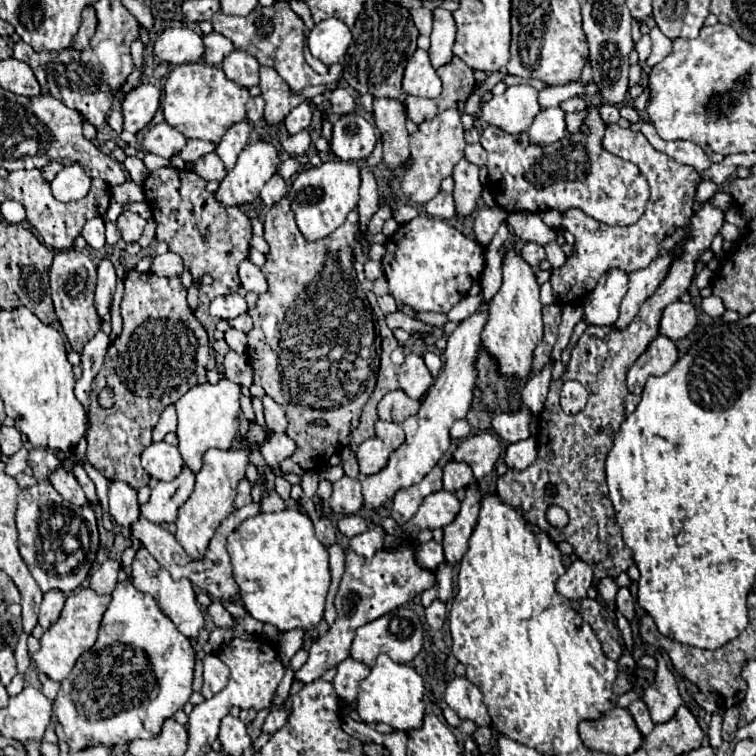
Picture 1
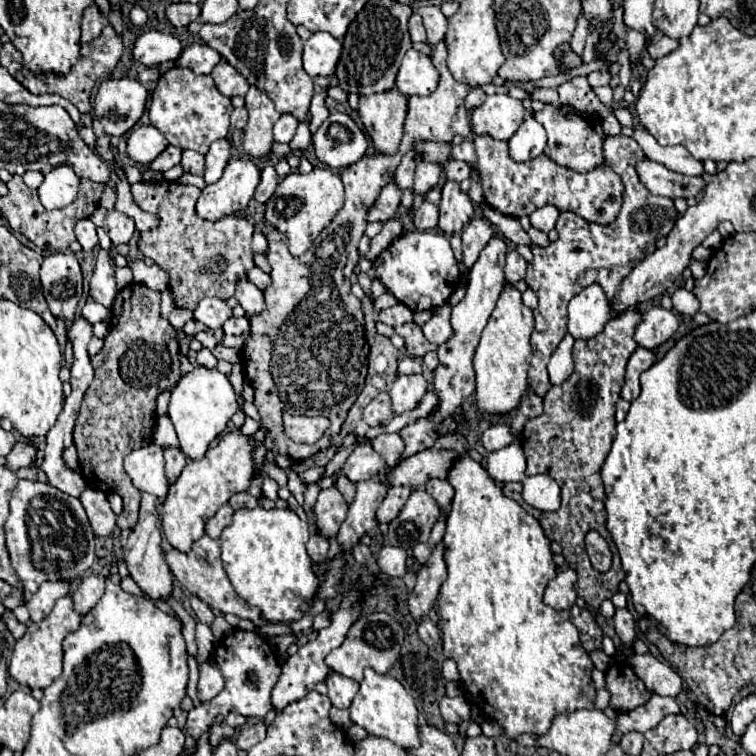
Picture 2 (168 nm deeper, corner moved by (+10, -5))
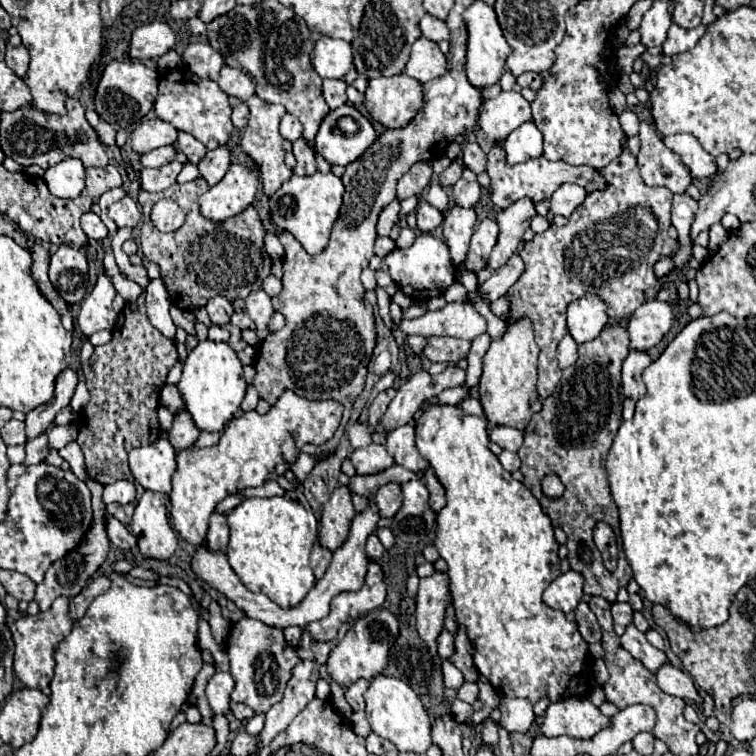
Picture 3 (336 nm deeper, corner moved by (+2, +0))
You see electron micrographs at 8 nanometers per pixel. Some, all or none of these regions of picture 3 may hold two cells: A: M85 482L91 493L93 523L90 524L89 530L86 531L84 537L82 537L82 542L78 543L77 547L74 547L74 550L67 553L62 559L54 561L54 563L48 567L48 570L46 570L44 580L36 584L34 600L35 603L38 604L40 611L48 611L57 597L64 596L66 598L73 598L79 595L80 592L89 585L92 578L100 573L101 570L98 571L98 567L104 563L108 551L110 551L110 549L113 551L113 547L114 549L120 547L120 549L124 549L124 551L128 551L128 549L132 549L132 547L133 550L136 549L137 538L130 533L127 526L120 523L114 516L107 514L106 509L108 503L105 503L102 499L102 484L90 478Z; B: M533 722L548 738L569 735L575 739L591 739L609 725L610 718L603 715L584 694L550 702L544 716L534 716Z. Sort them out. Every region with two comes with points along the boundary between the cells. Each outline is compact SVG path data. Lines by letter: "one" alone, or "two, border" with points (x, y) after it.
A: two, border (107, 514), (105, 516), (105, 527), (112, 547)
B: one

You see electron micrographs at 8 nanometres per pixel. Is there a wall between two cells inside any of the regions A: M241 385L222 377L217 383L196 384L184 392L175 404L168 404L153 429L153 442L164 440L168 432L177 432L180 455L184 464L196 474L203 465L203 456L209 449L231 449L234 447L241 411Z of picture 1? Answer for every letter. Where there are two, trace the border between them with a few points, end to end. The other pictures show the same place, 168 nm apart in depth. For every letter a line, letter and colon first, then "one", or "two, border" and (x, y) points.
A: two, border (175, 404), (176, 418), (177, 431)

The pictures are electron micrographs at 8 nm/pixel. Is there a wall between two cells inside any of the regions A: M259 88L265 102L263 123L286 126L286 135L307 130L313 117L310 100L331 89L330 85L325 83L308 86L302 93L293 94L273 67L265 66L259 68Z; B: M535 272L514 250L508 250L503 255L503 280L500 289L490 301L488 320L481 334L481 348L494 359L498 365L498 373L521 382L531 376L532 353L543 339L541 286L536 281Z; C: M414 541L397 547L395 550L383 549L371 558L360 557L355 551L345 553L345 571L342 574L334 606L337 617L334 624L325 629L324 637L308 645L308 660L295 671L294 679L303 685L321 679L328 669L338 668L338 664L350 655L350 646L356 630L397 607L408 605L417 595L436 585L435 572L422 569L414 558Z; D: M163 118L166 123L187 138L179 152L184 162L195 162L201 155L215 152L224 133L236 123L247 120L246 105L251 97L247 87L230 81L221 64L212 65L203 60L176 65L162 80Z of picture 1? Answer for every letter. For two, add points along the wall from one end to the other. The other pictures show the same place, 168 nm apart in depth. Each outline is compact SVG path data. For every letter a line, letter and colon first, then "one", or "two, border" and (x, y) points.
A: two, border (309, 102), (307, 100), (300, 102), (283, 119), (282, 124)
B: one
C: one
D: two, border (187, 138), (200, 138), (208, 140), (215, 145)

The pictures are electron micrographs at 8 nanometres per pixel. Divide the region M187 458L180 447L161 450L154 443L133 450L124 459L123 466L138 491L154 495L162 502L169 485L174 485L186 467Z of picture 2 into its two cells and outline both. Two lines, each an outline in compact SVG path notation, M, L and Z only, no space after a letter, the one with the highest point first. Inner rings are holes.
M154 443L133 450L124 459L123 466L138 491L154 495L162 502L167 495L169 483L165 473L163 450Z
M180 447L167 448L163 450L165 459L165 473L169 485L174 485L175 481L180 477L182 469L186 467L187 458L182 454Z

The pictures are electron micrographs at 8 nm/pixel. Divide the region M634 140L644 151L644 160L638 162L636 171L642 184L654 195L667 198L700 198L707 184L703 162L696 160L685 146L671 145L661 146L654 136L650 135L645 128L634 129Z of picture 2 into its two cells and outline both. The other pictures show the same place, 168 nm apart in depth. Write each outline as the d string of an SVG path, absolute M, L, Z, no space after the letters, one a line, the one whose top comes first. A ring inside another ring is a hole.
M645 128L634 129L634 140L644 151L645 158L686 176L705 176L703 162L696 160L685 146L661 146Z
M644 157L636 166L642 184L654 195L667 198L700 198L707 184L706 176L686 176Z

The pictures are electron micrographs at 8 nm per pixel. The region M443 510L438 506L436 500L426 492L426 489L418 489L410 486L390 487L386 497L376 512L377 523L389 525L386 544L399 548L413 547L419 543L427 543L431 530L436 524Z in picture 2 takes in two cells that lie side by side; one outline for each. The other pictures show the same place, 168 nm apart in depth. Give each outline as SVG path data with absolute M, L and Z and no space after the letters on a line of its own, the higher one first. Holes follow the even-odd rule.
M394 486L390 487L386 497L376 512L377 523L385 523L389 525L391 520L398 516L399 512L406 505L406 501L410 498L415 488L410 486Z
M425 488L415 489L398 516L389 522L386 544L407 549L427 543L431 530L442 514L443 510Z

